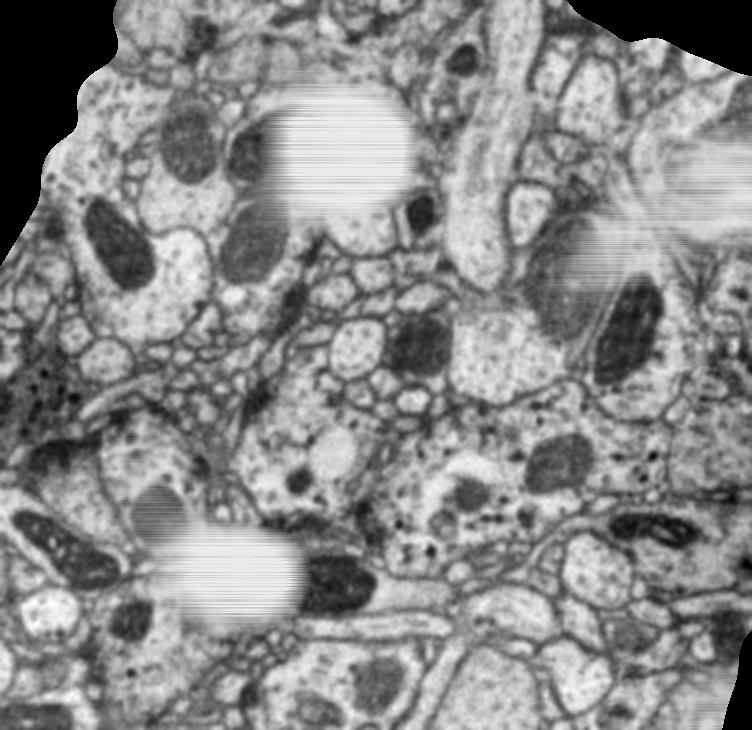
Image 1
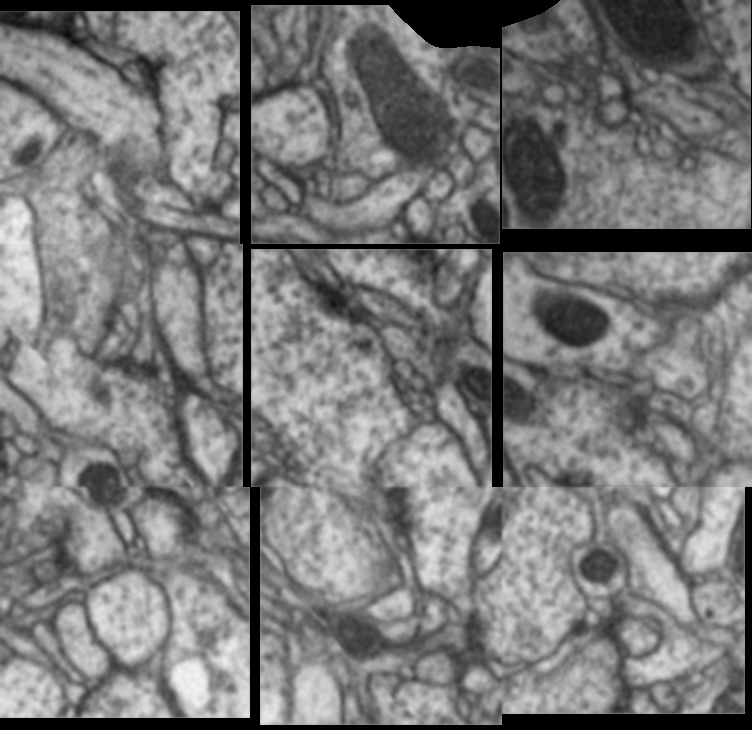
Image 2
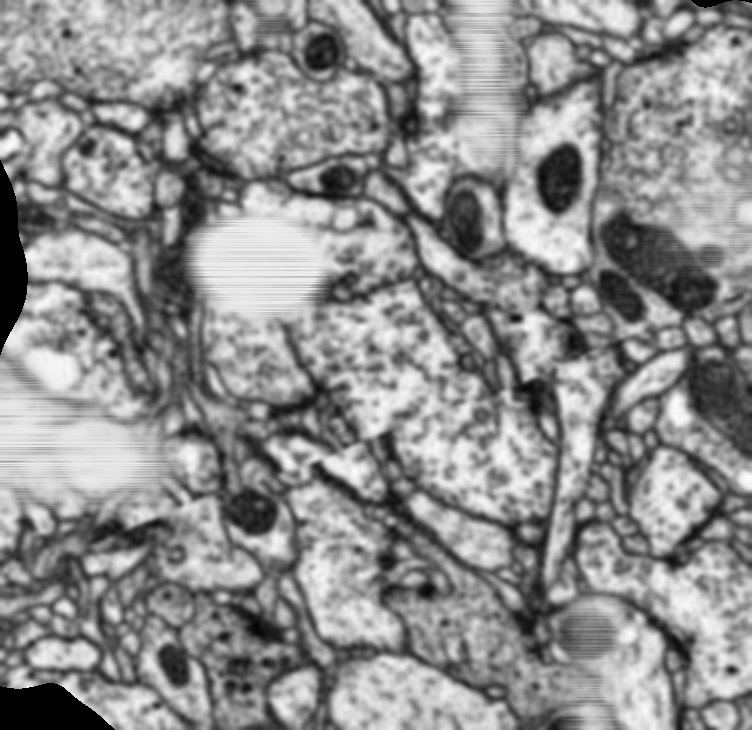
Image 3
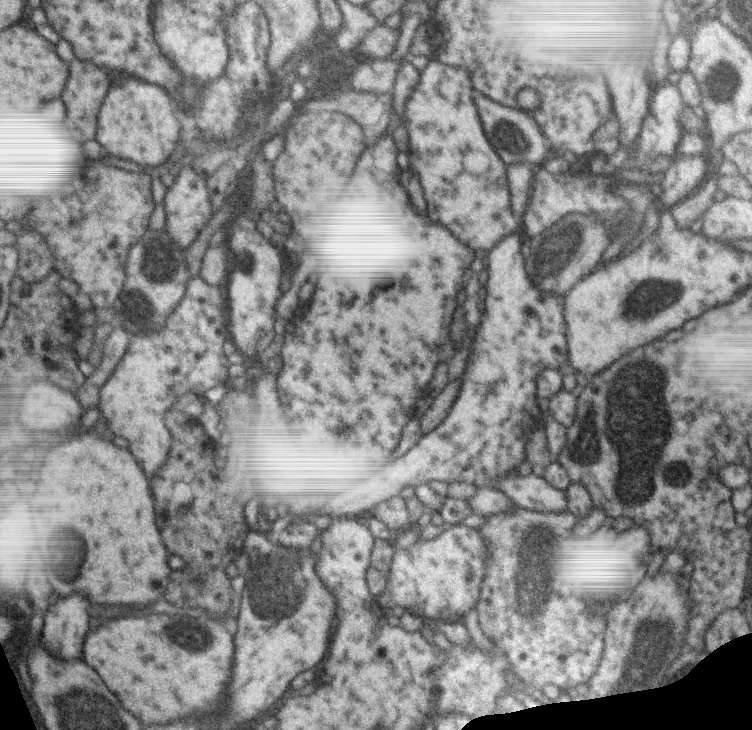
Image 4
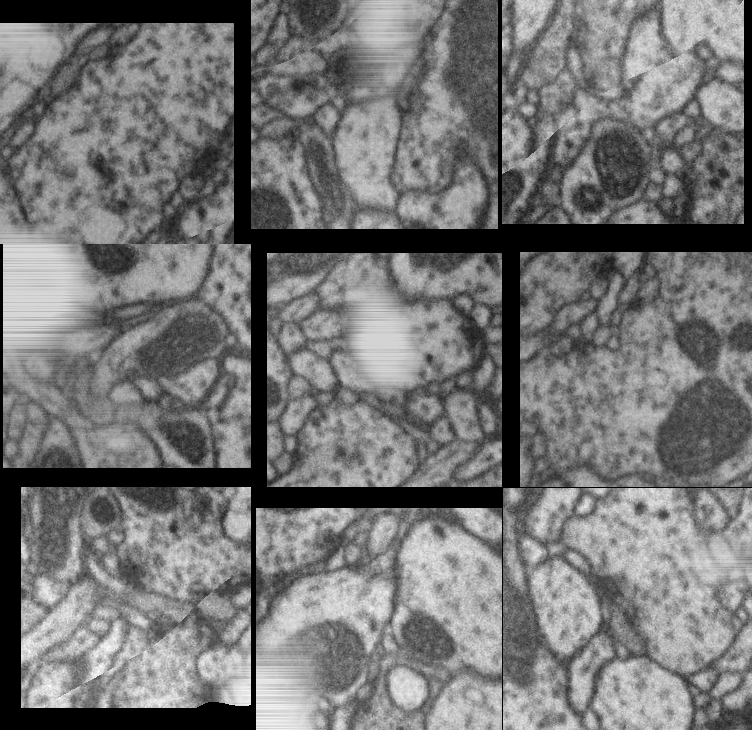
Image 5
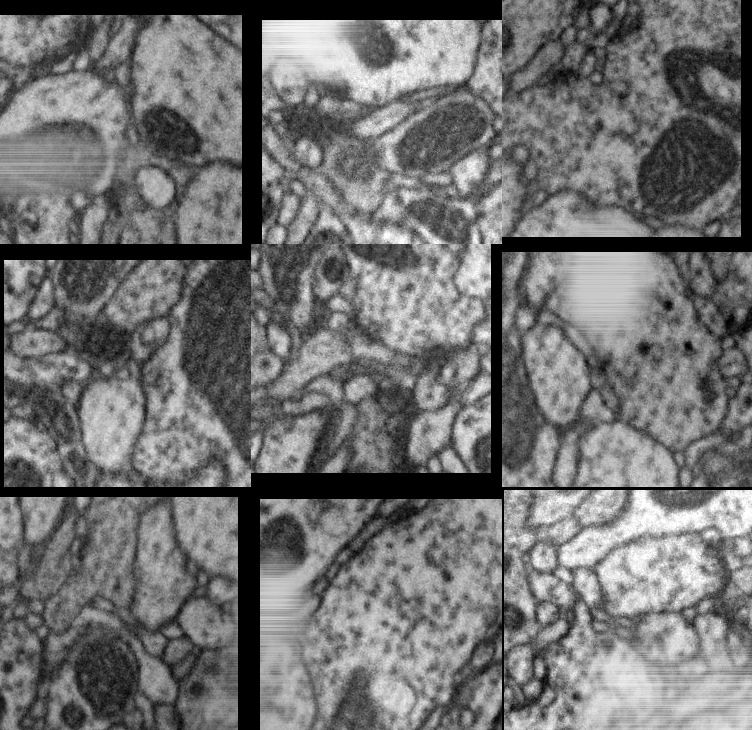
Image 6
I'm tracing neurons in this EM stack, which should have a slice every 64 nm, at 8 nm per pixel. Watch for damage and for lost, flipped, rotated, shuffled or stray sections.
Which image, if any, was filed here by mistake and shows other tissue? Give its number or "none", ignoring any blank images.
1

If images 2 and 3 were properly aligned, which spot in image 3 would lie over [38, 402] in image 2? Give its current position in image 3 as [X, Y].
[308, 598]

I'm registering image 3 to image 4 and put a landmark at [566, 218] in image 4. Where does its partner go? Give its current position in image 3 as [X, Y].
[444, 184]

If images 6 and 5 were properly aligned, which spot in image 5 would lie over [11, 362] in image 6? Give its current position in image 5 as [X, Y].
[265, 80]

